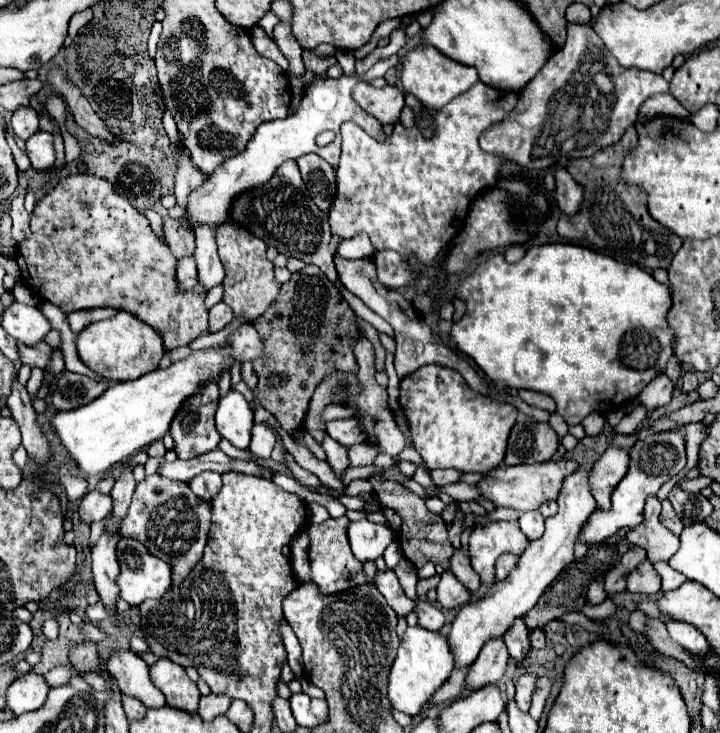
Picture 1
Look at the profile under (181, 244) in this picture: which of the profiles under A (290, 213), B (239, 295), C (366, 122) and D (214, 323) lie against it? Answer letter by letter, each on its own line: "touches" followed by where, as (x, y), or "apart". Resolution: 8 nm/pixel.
A: apart
B: apart
C: touches (188, 224)
D: apart

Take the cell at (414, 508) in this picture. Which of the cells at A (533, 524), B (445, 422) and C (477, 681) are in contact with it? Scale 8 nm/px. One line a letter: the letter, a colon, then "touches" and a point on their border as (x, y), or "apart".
A: apart
B: apart
C: apart

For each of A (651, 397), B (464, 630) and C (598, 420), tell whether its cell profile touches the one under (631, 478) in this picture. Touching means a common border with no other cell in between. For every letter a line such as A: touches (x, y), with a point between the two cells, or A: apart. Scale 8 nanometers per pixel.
A: apart
B: touches (585, 523)
C: apart

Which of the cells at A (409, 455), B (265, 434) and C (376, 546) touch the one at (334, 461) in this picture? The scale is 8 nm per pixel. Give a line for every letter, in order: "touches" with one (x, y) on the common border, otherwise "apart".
A: apart
B: apart
C: apart

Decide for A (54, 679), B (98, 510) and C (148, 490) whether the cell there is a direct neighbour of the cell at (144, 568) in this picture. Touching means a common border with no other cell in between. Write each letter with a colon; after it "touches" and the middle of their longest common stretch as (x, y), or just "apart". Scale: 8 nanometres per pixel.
A: apart
B: apart
C: touches (152, 554)

